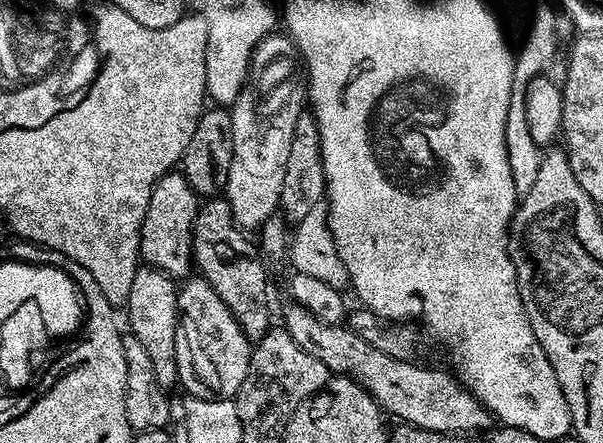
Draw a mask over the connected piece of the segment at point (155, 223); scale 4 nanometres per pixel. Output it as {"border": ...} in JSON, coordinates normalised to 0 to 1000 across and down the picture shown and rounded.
{"border":[[[300,388],[279,391],[255,418],[255,431],[245,451],[245,479],[239,479],[235,512],[227,533],[229,569],[240,598],[257,600],[290,632],[307,630],[317,616],[315,553],[330,463],[330,440],[322,436],[313,406]]]}

